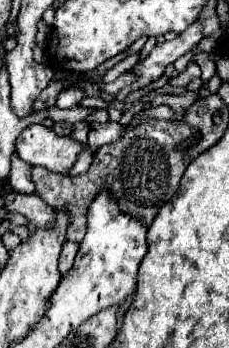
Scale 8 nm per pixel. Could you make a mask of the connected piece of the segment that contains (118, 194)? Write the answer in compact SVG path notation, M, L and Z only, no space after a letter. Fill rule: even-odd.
M143 121L135 129L127 131L115 143L103 145L87 173L69 177L59 173L49 173L45 169L33 169L33 181L37 185L37 195L45 199L51 207L65 211L69 215L67 239L81 243L87 227L87 209L95 195L101 189L109 189L119 203L119 207L131 217L151 225L157 211L175 195L179 189L181 175L185 173L189 159L185 159L185 151L177 151L177 143L189 139L195 133L185 121L169 123L169 121Z

